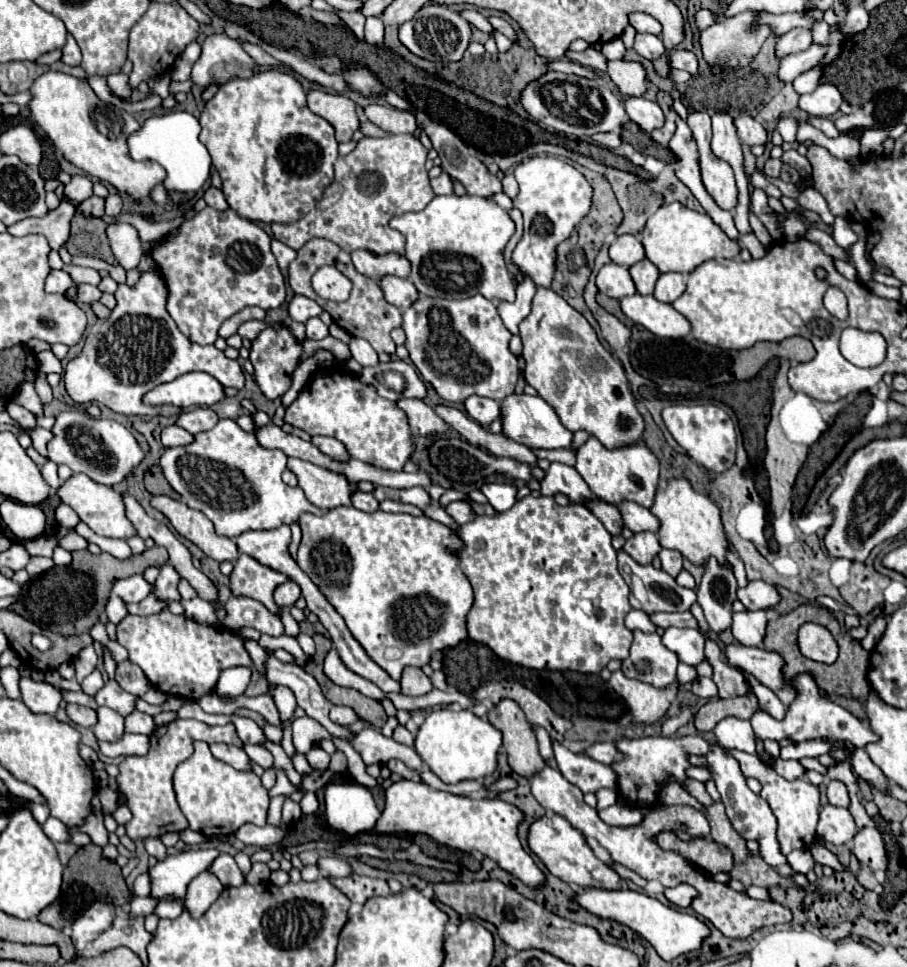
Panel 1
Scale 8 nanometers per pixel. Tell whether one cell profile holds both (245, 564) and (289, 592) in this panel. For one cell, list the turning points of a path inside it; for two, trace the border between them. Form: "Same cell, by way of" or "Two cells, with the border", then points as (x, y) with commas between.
Two cells, with the border (289, 610), (282, 609), (275, 602), (274, 593), (277, 586), (280, 586), (281, 584), (288, 582), (290, 579)

